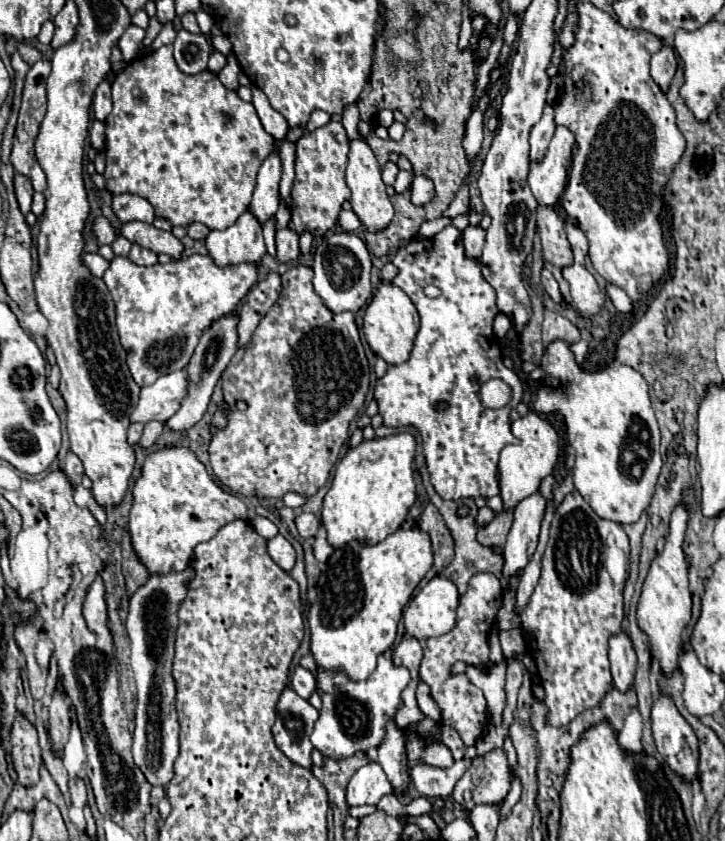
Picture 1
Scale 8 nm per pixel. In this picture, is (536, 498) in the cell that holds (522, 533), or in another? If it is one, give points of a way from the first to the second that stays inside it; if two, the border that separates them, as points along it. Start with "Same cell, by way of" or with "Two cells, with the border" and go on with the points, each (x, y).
Same cell, by way of (520, 528)

